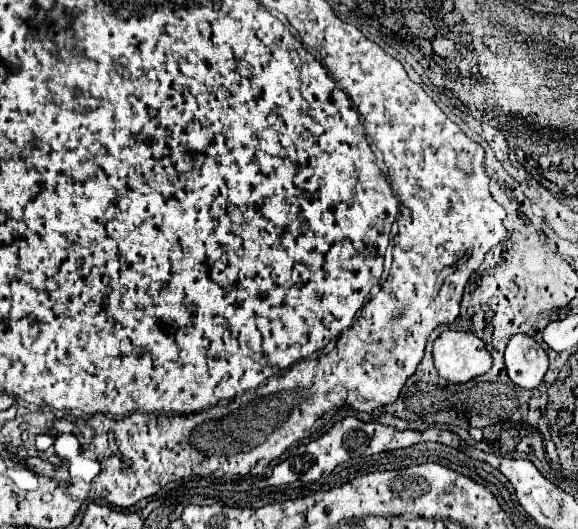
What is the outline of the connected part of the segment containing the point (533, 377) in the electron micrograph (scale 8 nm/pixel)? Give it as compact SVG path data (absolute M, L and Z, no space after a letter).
M513 335L505 349L505 367L511 381L523 389L541 385L549 359L543 347L529 335Z

